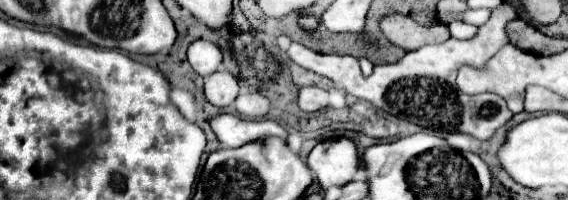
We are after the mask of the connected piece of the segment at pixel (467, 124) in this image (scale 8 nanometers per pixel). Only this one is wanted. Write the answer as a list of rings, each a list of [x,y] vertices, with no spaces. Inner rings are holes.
[[[490,17],[484,23],[484,31],[478,31],[478,35],[472,39],[448,39],[438,45],[426,45],[416,51],[406,53],[400,61],[396,63],[386,63],[386,65],[376,65],[370,77],[362,77],[358,59],[350,55],[322,55],[316,53],[300,43],[292,43],[286,55],[300,67],[310,69],[330,81],[334,85],[342,87],[350,95],[370,101],[374,107],[416,123],[420,127],[432,129],[432,131],[452,131],[452,133],[468,133],[476,139],[490,139],[498,127],[502,127],[513,117],[513,113],[508,110],[503,98],[491,93],[491,103],[488,103],[488,93],[482,95],[464,95],[456,87],[456,73],[460,67],[470,65],[474,69],[484,69],[487,57],[490,59],[502,45],[508,43],[504,27],[508,23],[500,23],[500,17]],[[496,106],[498,111],[496,111]],[[462,107],[462,109],[456,109]]]

